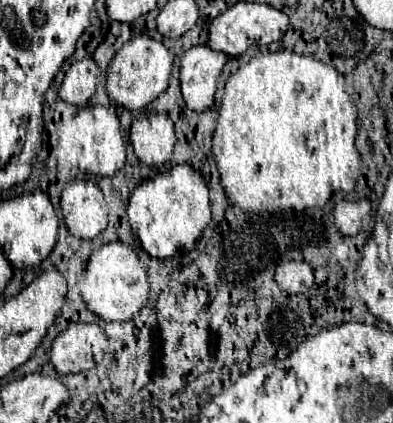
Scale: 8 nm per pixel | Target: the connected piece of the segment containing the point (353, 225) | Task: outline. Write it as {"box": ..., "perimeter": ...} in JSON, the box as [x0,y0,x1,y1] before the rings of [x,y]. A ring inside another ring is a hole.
{"box":[334,199,372,235],"perimeter":[[[368,199],[360,201],[340,201],[334,209],[334,227],[342,235],[356,235],[360,231],[360,223],[372,211]]]}

